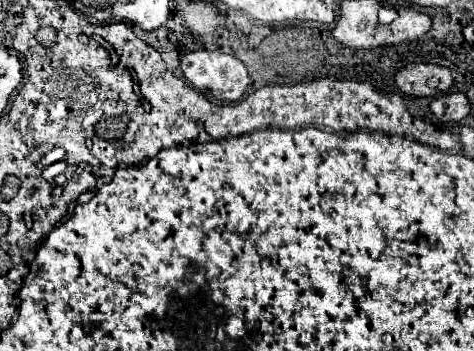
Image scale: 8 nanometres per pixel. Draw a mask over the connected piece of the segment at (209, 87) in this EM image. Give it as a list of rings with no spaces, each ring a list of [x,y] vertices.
[[[191,51],[191,53],[185,53],[181,57],[181,71],[185,75],[185,79],[195,87],[199,89],[201,93],[217,99],[217,101],[227,101],[227,103],[233,103],[233,101],[239,101],[249,85],[249,75],[247,75],[247,69],[245,65],[233,57],[233,55],[225,55],[221,51]]]

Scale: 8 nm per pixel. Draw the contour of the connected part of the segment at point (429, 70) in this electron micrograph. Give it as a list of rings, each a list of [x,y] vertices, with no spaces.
[[[413,63],[397,71],[397,87],[413,97],[429,97],[442,94],[453,85],[451,71],[441,65]]]

